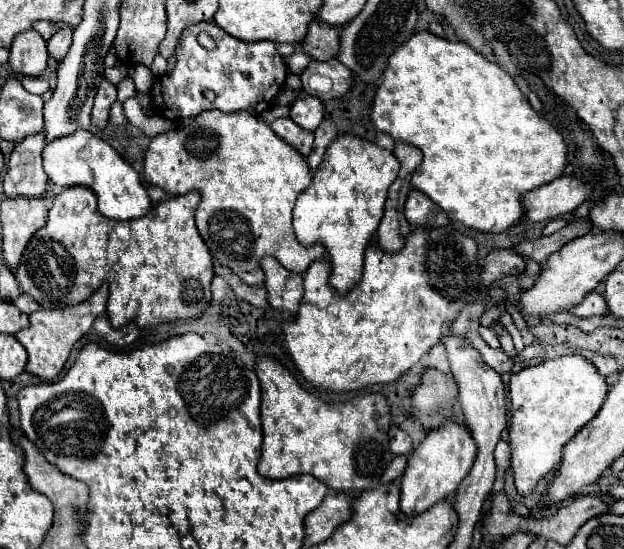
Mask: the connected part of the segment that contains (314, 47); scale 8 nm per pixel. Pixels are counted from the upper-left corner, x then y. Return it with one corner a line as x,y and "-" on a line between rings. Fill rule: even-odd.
312,22
308,28
306,40
302,42
302,48
306,54
310,54
314,60
332,60
336,58
340,50
340,26
332,26
326,22

